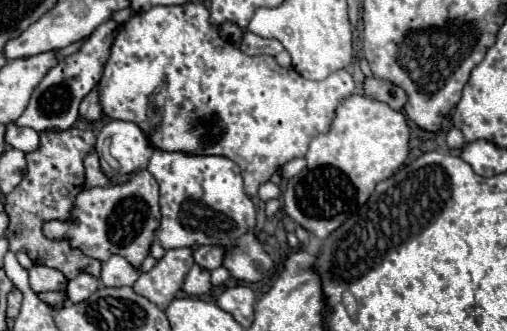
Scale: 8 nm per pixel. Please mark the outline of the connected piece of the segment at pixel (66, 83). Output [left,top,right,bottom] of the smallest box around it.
[16,21,120,133]

